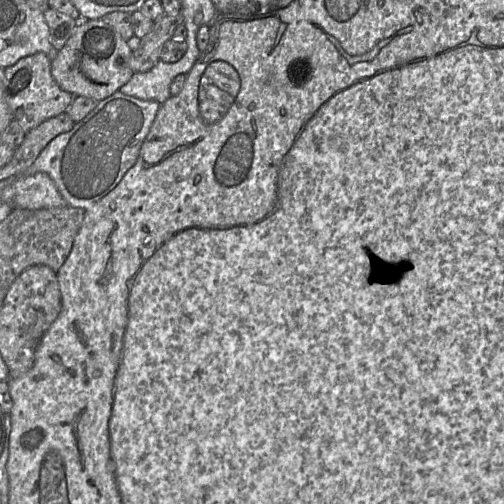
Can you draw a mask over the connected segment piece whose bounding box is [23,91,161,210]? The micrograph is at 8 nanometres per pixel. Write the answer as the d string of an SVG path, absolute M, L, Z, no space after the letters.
M115 92L99 101L70 131L52 139L23 174L48 174L68 206L87 210L113 190L136 163L160 105Z

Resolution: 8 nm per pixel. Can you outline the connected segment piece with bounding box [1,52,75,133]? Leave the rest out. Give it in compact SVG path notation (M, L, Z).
M39 52L26 56L1 71L5 99L12 113L25 133L42 122L66 112L71 105L72 94L62 90L51 74L52 57Z

